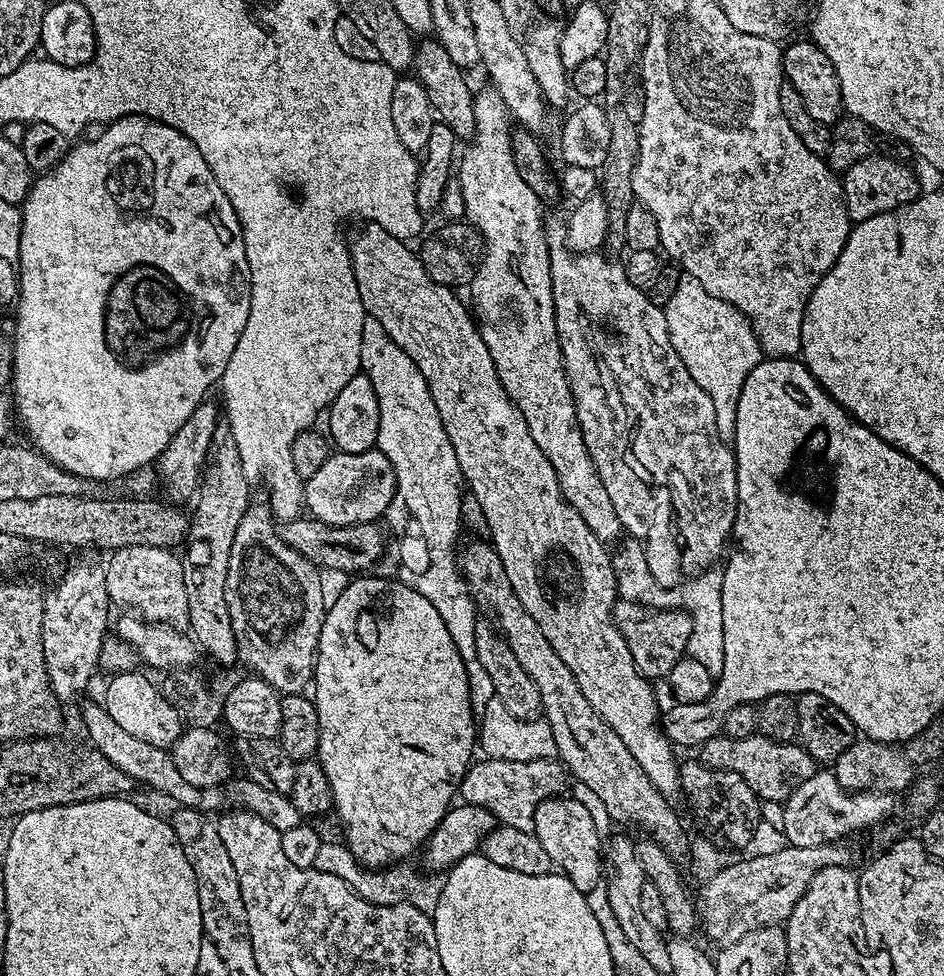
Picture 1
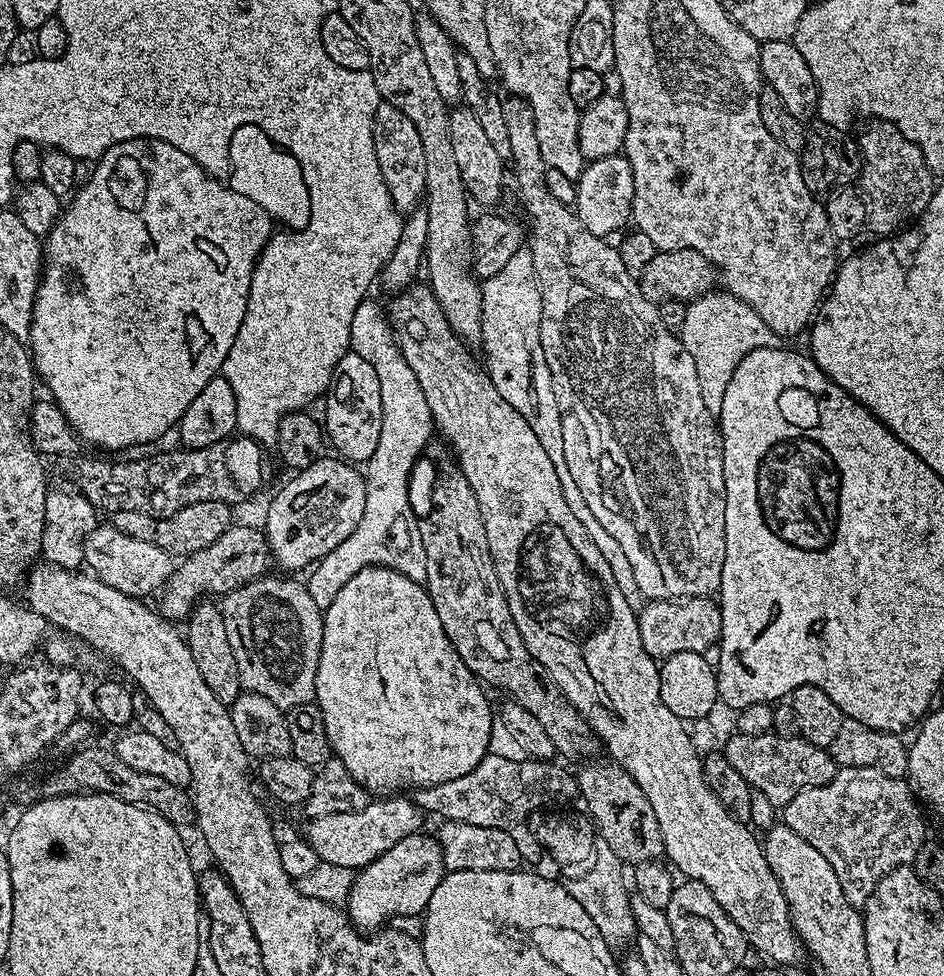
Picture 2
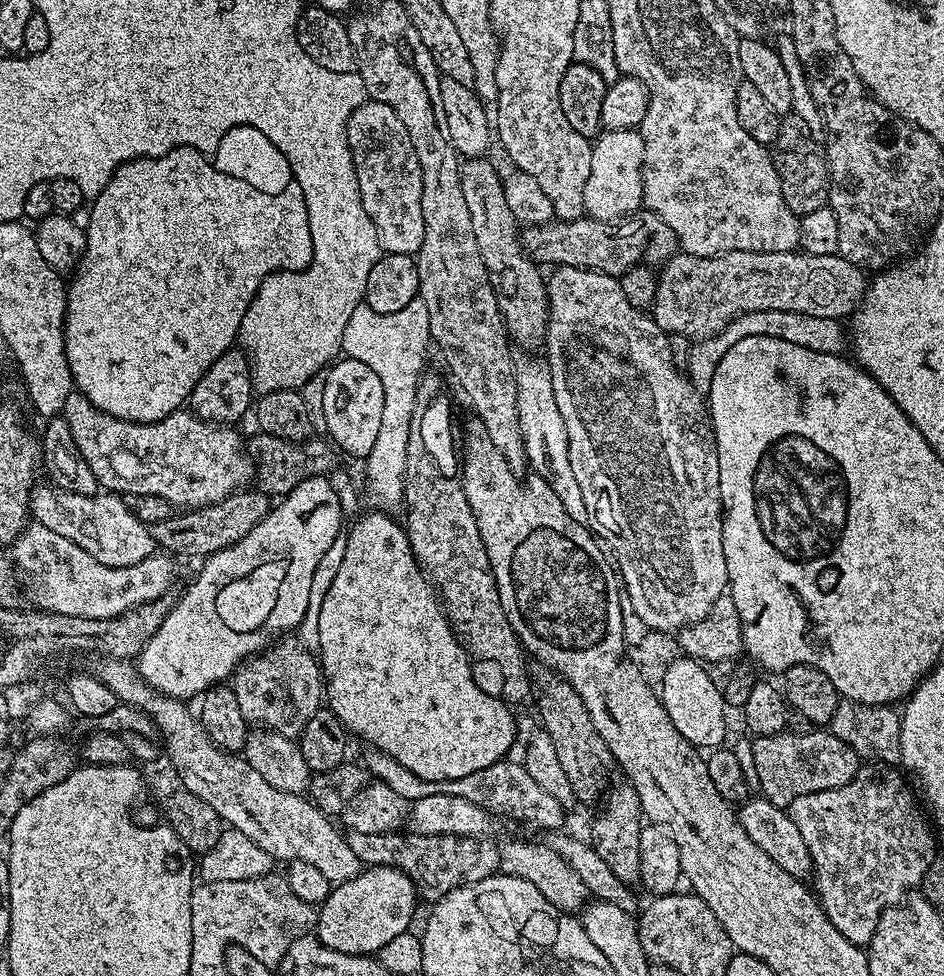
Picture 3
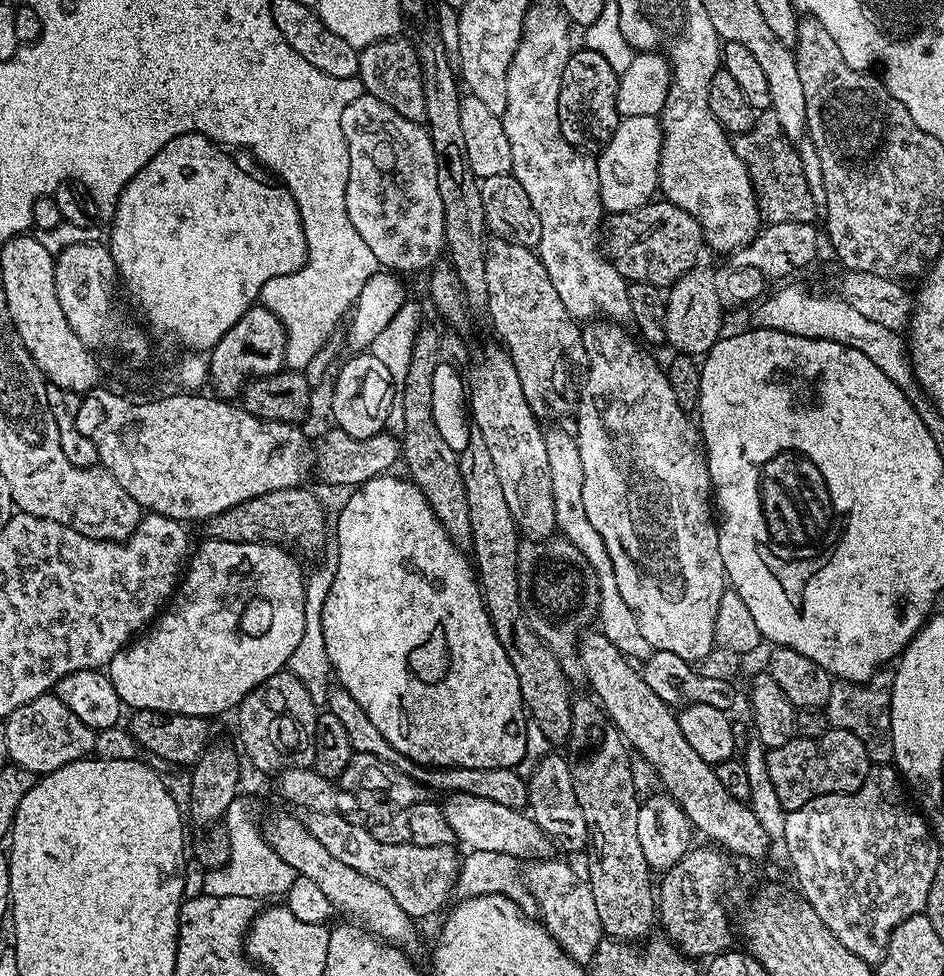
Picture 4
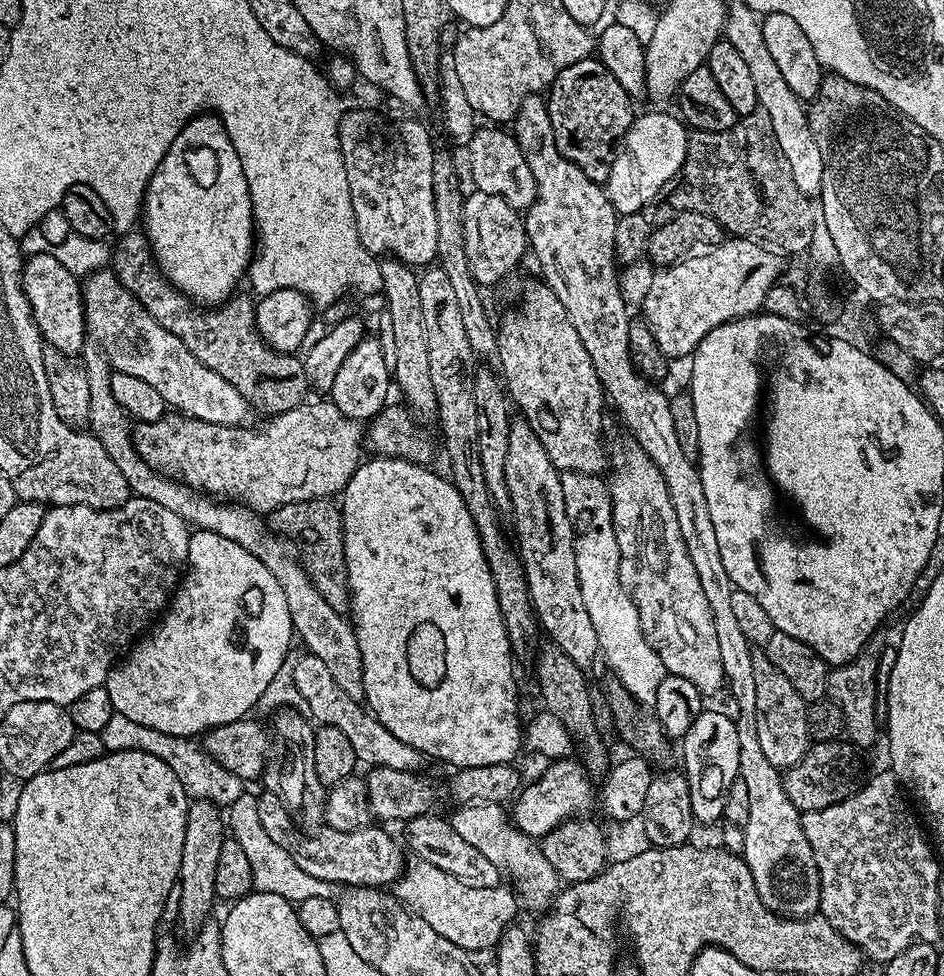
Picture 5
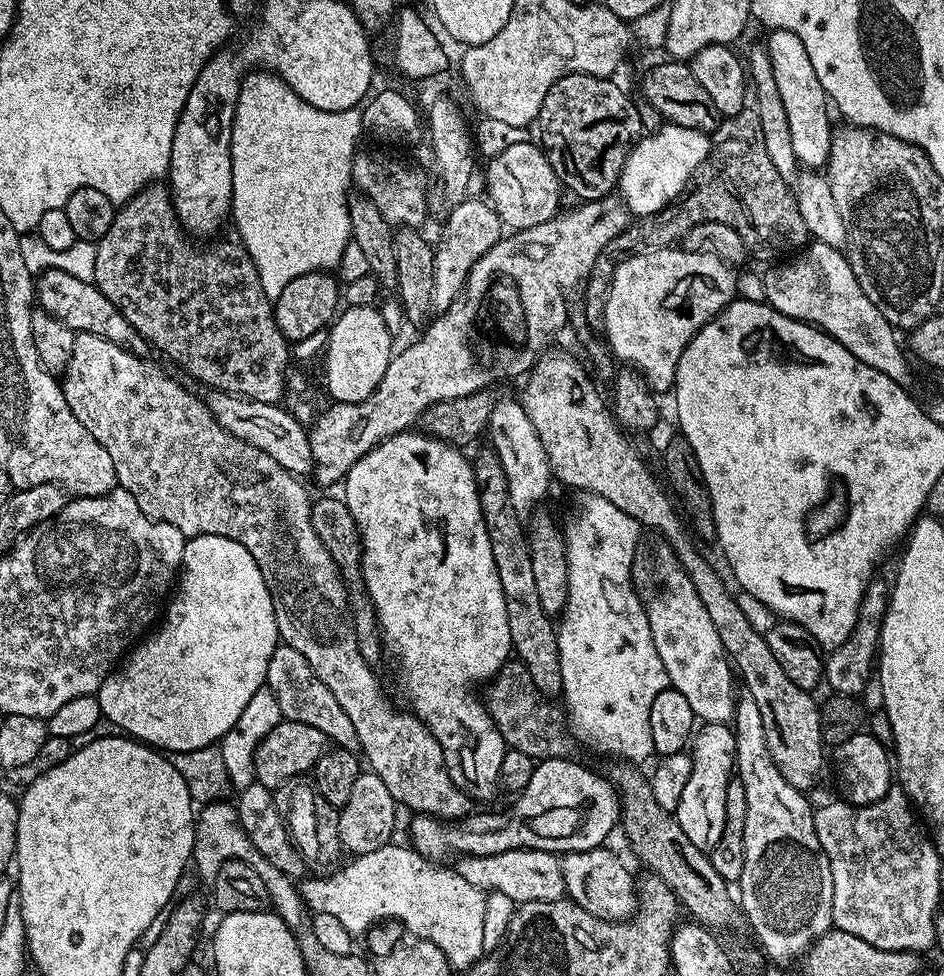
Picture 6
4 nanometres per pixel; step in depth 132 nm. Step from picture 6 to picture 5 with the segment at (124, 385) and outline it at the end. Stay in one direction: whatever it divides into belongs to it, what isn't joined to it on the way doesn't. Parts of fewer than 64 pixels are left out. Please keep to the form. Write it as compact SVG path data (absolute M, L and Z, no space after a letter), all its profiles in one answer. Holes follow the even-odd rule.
M95 346L85 347L82 353L82 367L85 372L86 381L90 388L89 420L91 435L106 450L106 454L122 470L122 478L126 478L129 489L135 495L146 498L150 502L158 502L158 506L166 506L166 510L174 510L178 518L196 530L206 532L217 532L222 538L232 537L232 504L221 502L213 497L205 496L202 492L195 492L187 488L178 480L172 480L161 472L156 472L136 452L132 444L132 429L128 413L124 412L118 402L114 402L114 394L110 390L110 382L114 375L114 369L108 363L108 357Z

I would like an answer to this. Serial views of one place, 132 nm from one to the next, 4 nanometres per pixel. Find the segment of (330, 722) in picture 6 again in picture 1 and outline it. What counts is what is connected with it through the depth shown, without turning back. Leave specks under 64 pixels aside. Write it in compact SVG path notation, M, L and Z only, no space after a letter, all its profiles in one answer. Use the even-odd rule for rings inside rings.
M480 758L469 767L464 781L460 783L458 796L465 804L482 806L490 810L501 825L531 829L535 808L543 800L559 797L565 791L563 788L567 784L570 784L569 773L556 758L541 758L526 762Z

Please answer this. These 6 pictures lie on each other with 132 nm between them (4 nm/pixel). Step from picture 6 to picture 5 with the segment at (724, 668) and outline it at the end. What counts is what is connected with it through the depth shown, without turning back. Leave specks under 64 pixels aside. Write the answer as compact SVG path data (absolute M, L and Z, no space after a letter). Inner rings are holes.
M635 442L620 444L616 453L610 456L610 491L612 493L612 517L620 551L620 581L630 594L638 610L642 634L646 642L662 658L664 671L669 676L686 678L698 688L704 698L710 698L726 681L722 670L722 657L718 651L718 638L714 631L714 618L710 614L710 602L702 594L702 585L686 552L686 542L682 540L682 530L678 528L678 514L674 514L674 502L670 502L670 490L654 466L654 462Z

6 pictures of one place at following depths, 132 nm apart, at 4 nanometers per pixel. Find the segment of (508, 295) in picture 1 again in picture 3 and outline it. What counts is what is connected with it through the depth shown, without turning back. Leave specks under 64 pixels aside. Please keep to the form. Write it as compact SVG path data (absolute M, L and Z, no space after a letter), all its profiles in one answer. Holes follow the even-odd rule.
M524 360L516 364L516 389L518 390L518 418L522 426L524 454L531 471L541 476L558 494L566 514L574 522L589 523L586 502L582 498L582 486L570 470L570 450L566 438L566 416L560 413L560 404L556 401L556 384L552 381L552 368L544 360Z

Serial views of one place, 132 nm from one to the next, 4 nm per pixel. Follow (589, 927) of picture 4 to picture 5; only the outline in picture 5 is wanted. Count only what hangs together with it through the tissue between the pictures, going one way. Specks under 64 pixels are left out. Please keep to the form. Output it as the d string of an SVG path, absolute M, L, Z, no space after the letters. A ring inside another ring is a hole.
M466 804L455 810L457 812L450 816L454 830L462 834L463 840L470 842L475 849L482 850L496 868L506 873L507 879L509 876L513 880L511 883L514 885L515 895L522 901L523 907L525 904L526 907L533 908L536 914L551 908L562 887L562 879L546 860L546 854L540 849L539 843L516 828L505 805Z

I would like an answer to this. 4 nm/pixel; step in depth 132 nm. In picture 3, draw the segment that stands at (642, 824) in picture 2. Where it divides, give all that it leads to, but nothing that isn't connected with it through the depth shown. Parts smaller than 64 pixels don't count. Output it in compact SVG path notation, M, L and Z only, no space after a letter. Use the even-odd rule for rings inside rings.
M543 666L537 669L534 672L534 701L540 711L539 727L548 735L550 742L554 742L558 762L562 762L562 770L572 783L573 797L584 804L591 800L599 801L609 787L608 771L614 768L614 758L590 718L590 710L586 710L582 698L578 698L574 686L570 686L570 682L559 671Z

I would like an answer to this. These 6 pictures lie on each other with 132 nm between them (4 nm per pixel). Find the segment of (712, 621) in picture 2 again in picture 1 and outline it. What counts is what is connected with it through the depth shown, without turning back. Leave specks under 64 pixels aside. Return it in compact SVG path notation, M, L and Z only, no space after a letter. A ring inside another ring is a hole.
M617 599L616 605L612 607L612 617L622 638L626 638L626 646L630 646L636 668L649 682L656 682L659 676L660 679L667 677L676 663L685 659L687 642L692 634L692 618L687 612L656 607L622 599Z

